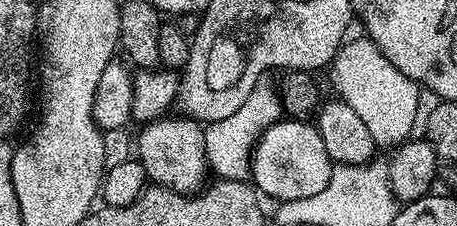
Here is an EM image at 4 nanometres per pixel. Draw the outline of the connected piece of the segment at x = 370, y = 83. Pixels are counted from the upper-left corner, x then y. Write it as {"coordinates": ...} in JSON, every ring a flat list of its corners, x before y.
{"coordinates":[[367,38,351,40,341,44,338,54,330,65,332,88,336,91,333,93,344,100,346,106,350,106,350,110,359,112,362,122,366,122,366,130,372,132,381,149,395,149,409,139,416,128,414,114,418,111,418,94,421,87,410,78,406,78,406,74,402,74,402,70,398,70,398,66,394,66,394,62,390,62,390,58,386,58,386,54,382,54,382,50,378,50,378,46,372,40]]}

